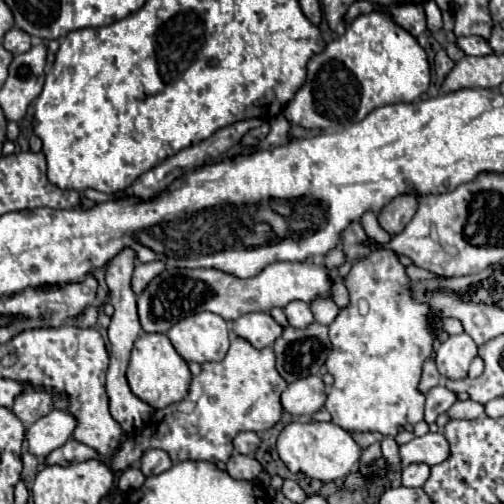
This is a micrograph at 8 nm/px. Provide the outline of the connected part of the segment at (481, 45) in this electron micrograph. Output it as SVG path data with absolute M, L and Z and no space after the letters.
M467 36L467 38L457 38L459 48L465 54L473 54L473 56L487 56L493 54L493 48L489 46L489 42L481 36Z

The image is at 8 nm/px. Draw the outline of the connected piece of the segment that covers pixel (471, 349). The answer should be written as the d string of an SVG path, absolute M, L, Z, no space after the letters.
M463 332L457 336L449 336L449 340L441 344L435 362L441 376L451 380L461 380L467 378L469 364L475 356L477 356L477 346L473 338L469 338L469 334Z

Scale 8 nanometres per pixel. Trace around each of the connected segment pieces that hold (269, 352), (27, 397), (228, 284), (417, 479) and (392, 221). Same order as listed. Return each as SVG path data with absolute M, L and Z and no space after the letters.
M235 338L231 342L231 348L227 352L227 356L221 362L205 362L201 366L201 374L193 378L191 382L191 390L187 400L195 404L193 412L185 414L179 410L179 404L171 404L163 410L157 410L151 416L151 422L145 430L131 434L127 438L127 442L123 442L119 454L115 454L111 470L125 470L129 466L133 466L141 454L149 448L161 448L165 450L173 462L183 462L183 460L207 460L207 462L227 462L231 452L233 452L233 438L237 432L241 430L253 430L253 432L263 432L267 428L271 428L273 424L279 422L281 418L281 402L279 396L281 392L287 388L287 382L277 374L275 370L275 354L273 348L253 348L249 342L245 342L245 338Z
M27 390L15 400L11 410L25 426L31 426L53 410L53 396L47 390Z
M273 262L273 264L265 266L265 270L261 270L261 274L257 274L253 278L245 278L245 280L237 278L233 274L225 274L221 270L213 270L213 268L193 268L193 270L191 268L165 268L137 296L139 322L141 322L143 332L167 332L179 320L193 316L197 312L203 312L203 310L215 312L215 314L223 316L225 320L237 320L239 316L249 314L249 312L269 312L275 306L285 308L291 300L311 302L315 296L331 296L331 278L329 276L331 276L331 272L325 266L317 266L311 262Z
M409 464L403 468L403 484L405 486L423 486L429 478L429 466L427 464Z
M401 194L401 198L393 198L385 210L379 214L379 224L383 230L387 230L391 236L399 234L407 222L417 212L417 194Z

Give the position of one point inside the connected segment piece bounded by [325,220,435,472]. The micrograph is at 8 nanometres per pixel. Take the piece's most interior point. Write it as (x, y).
(376, 358)

